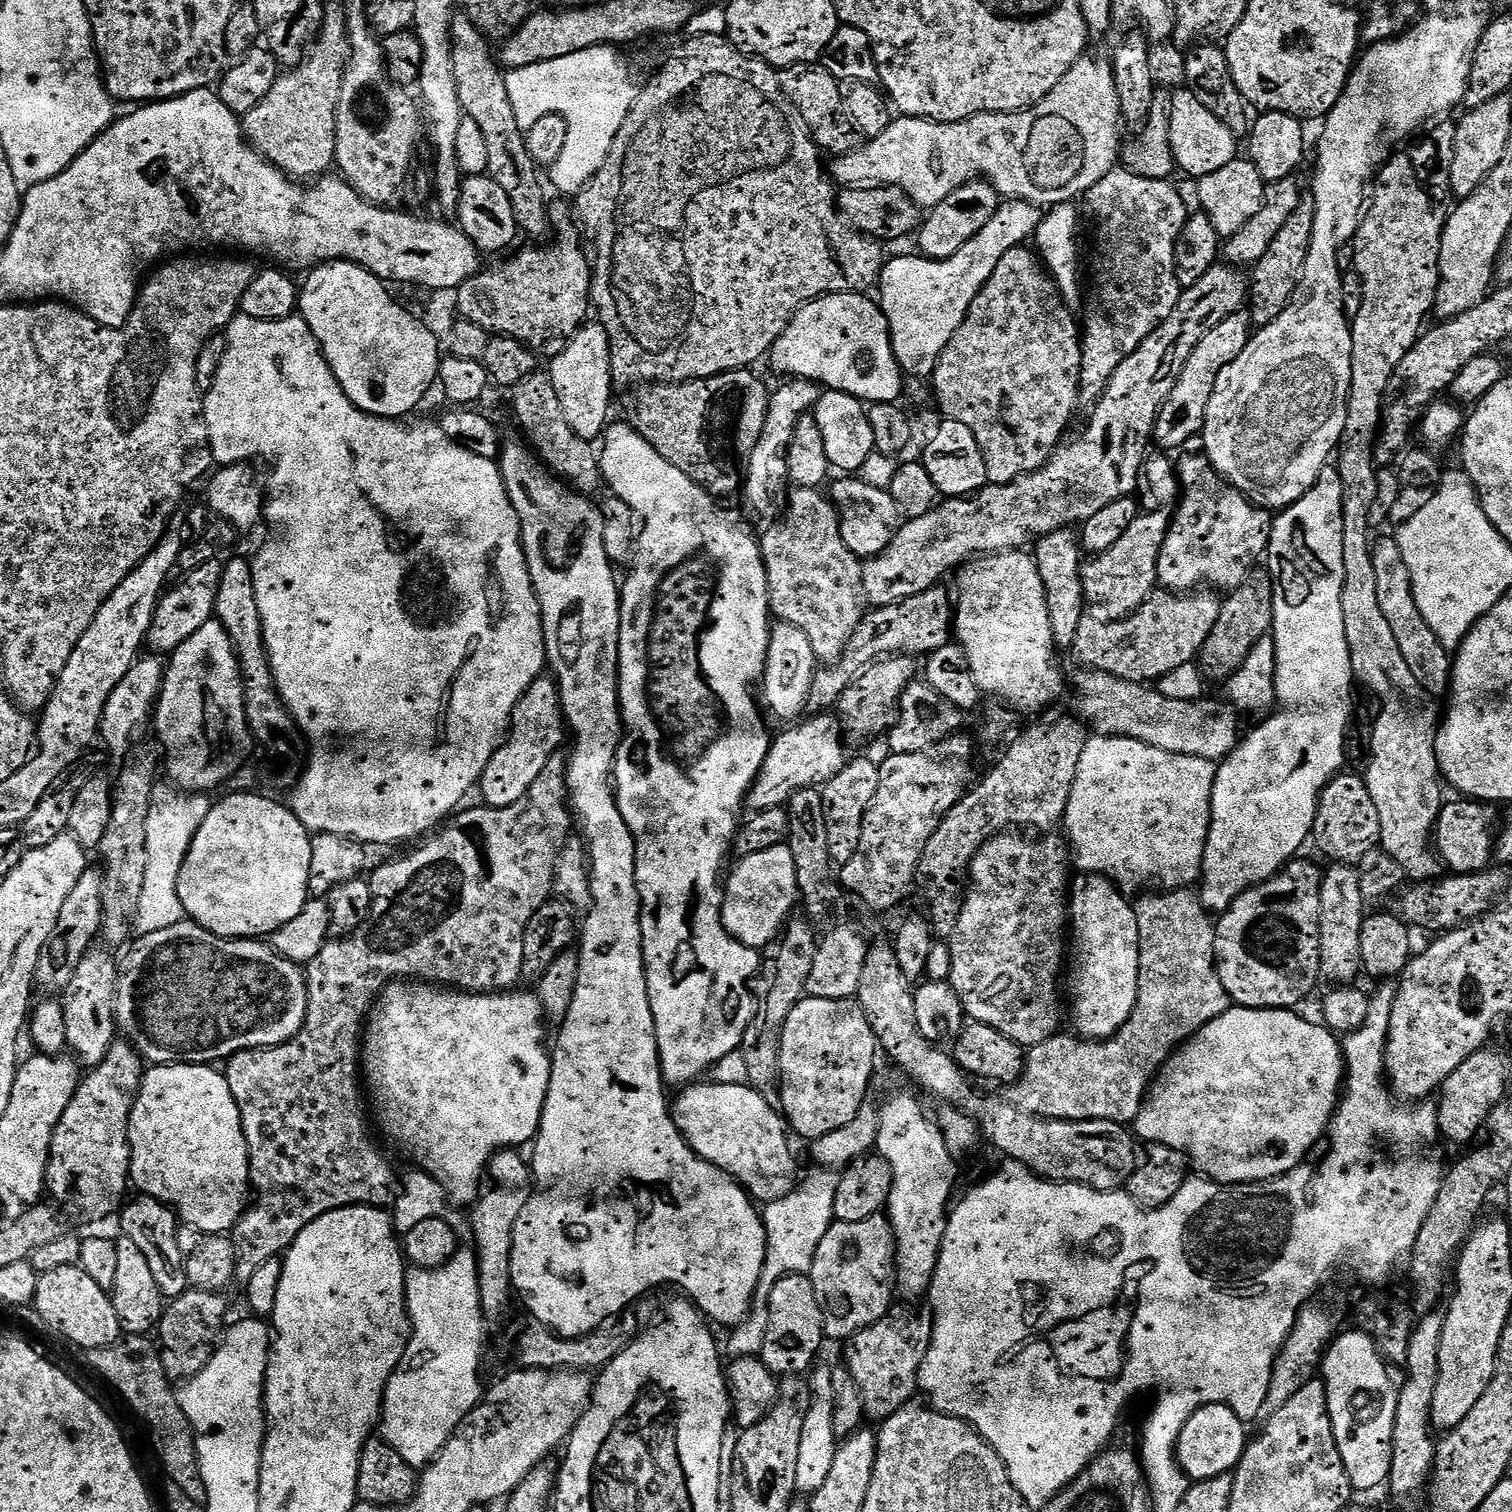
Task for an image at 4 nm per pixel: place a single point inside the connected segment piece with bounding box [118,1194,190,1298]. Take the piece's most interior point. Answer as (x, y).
(152, 1226)

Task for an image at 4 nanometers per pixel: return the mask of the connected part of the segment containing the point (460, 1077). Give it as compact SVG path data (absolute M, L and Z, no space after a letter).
M393 982L380 993L378 999L372 1005L372 1011L368 1013L366 1017L366 1031L362 1036L362 1076L366 1081L366 1092L372 1095L372 1104L376 1107L376 1112L381 1116L380 1128L393 1140L396 1144L401 1144L406 1151L412 1155L412 1160L417 1169L426 1174L430 1174L441 1184L448 1194L448 1199L453 1205L455 1204L468 1204L467 1206L475 1205L479 1200L482 1191L482 1181L486 1176L486 1169L493 1156L501 1150L516 1150L527 1142L535 1141L537 1132L540 1131L540 1119L542 1118L542 1110L544 1109L544 1103L546 1102L546 1094L548 1093L548 1087L550 1086L550 1074L552 1073L552 1058L549 1049L544 1049L540 1043L544 1040L544 1028L546 1029L544 1018L544 1007L540 1004L539 995L535 991L532 992L520 992L521 990L509 990L506 992L494 992L491 994L477 994L475 992L465 992L463 990L453 990L448 986L437 986L431 982Z

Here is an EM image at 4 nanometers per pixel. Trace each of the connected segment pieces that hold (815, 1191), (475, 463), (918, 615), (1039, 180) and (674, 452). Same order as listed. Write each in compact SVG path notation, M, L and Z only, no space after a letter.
M815 1167L814 1172L807 1176L793 1188L792 1192L782 1199L769 1201L762 1212L764 1229L767 1234L767 1250L764 1259L762 1274L759 1276L759 1284L756 1287L754 1298L751 1302L751 1310L747 1318L737 1325L731 1332L732 1336L728 1340L728 1350L733 1359L740 1359L744 1356L757 1357L764 1348L766 1331L769 1330L769 1304L770 1293L777 1282L783 1277L792 1275L805 1275L812 1268L814 1254L817 1253L818 1243L825 1237L826 1230L835 1221L834 1200L837 1197L838 1186L841 1175L835 1169Z
M238 314L228 323L226 339L228 345L226 346L226 354L222 358L222 366L218 366L218 374L214 378L212 387L207 389L206 395L203 397L204 417L208 427L208 447L212 450L213 461L220 466L256 462L259 456L265 456L266 459L272 460L272 473L266 476L266 496L268 501L264 505L263 515L266 524L268 520L268 541L261 546L260 553L257 554L256 560L251 561L251 565L254 574L254 594L258 598L258 614L262 614L264 645L268 651L268 665L272 667L276 693L279 694L281 702L288 708L288 713L295 718L296 725L303 732L307 747L310 749L310 755L307 757L306 767L301 775L300 783L291 789L290 796L292 796L292 800L290 799L290 807L293 814L300 819L302 826L307 828L309 833L338 834L351 840L358 840L365 846L373 846L372 844L400 844L403 840L414 839L415 836L421 835L420 837L423 837L425 834L431 833L437 826L443 825L446 818L451 817L461 807L459 804L463 802L464 795L471 788L473 791L479 785L480 775L484 773L490 758L505 739L508 725L512 723L514 706L518 706L522 694L528 692L530 685L541 679L543 672L540 671L545 671L546 668L544 631L542 630L538 598L536 597L536 591L532 588L530 570L524 557L518 514L508 497L508 491L500 473L499 463L496 460L478 458L478 454L470 454L470 450L450 442L450 438L446 438L446 434L442 434L439 423L404 424L408 422L401 422L396 418L371 416L369 412L363 412L361 408L355 408L350 402L350 398L346 398L342 386L334 378L332 367L328 364L328 359L324 357L324 351L321 350L319 342L314 338L310 326L304 321L304 317L299 314L293 314L274 322L262 322L258 318Z
M944 586L927 588L914 598L906 598L897 604L873 607L865 611L860 625L854 630L850 642L844 647L839 660L831 666L824 666L812 679L812 693L808 696L808 708L813 713L824 714L835 709L841 694L856 681L865 668L877 660L897 654L907 654L913 658L923 657L930 652L944 648L954 632L954 600L948 597Z
M1108 58L1088 59L1076 60L1046 98L1022 112L983 112L953 124L939 124L936 120L922 120L918 116L893 119L882 134L871 137L843 156L835 157L831 161L832 168L830 164L830 175L837 185L846 188L893 184L924 210L930 210L958 186L977 178L987 180L997 197L1004 200L1025 200L1027 204L1037 206L1075 201L1117 167L1118 151L1122 146L1122 117L1112 61Z
M752 370L723 372L705 380L687 380L681 384L641 383L633 387L636 389L624 400L627 423L642 439L650 442L650 446L670 462L670 466L678 466L686 478L693 480L709 496L721 498L735 492L737 495L742 488L742 473L762 434L770 395L769 385L764 385L754 373Z

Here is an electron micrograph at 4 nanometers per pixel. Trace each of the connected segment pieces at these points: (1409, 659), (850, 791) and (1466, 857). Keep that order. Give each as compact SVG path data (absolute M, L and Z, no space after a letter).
M1391 535L1372 544L1372 561L1374 579L1378 582L1378 606L1382 606L1382 615L1386 617L1386 623L1398 641L1402 658L1406 658L1406 666L1410 666L1410 674L1414 674L1414 678L1418 678L1418 682L1430 694L1447 693L1452 679L1453 657L1449 649L1443 648L1434 638L1430 626L1426 626L1426 618L1418 614L1418 604L1414 602L1412 593L1412 580L1408 577L1406 564L1402 562L1402 552L1398 550Z
M865 758L849 759L843 770L823 785L827 845L830 846L833 865L843 866L850 862L850 858L854 858L855 852L858 851L858 842L862 838L862 822L866 818L866 810L870 810L870 802L874 802L874 794L878 794L879 777L880 766Z
M1471 798L1449 799L1436 819L1434 851L1449 873L1461 876L1471 872L1482 872L1489 867L1494 856L1494 833L1498 828L1496 812L1491 803Z

